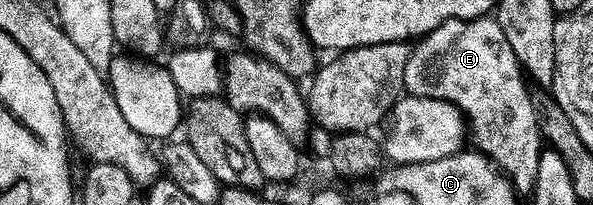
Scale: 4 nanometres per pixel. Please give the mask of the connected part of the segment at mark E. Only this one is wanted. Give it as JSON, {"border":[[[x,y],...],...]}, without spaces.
{"border":[[[497,17],[450,18],[440,24],[411,49],[405,80],[405,89],[413,97],[453,102],[467,115],[478,114],[474,122],[478,125],[478,138],[483,146],[481,149],[486,152],[490,152],[490,149],[498,150],[497,165],[512,176],[519,187],[529,187],[538,177],[538,158],[544,149],[538,111],[534,109],[531,87],[526,87],[527,79],[522,65],[518,63],[516,52],[512,52],[512,44],[508,44],[508,36],[504,36],[504,28]]]}

